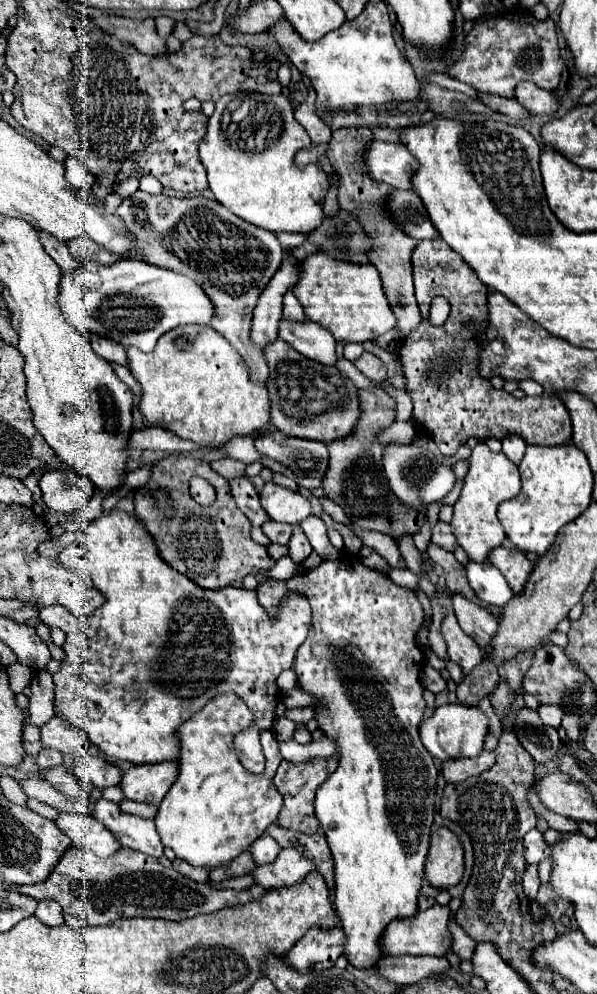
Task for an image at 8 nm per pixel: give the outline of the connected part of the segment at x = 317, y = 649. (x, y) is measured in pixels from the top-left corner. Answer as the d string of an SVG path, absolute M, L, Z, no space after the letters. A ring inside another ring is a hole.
M342 555L340 561L322 561L322 565L318 565L312 571L306 571L302 575L294 575L288 581L264 581L256 591L258 591L258 599L260 603L268 609L270 615L276 615L280 601L290 593L300 593L304 597L308 597L310 607L312 607L312 625L308 629L308 637L306 641L300 645L298 653L296 653L296 661L294 661L294 671L298 675L298 687L314 697L318 697L324 707L316 707L316 719L318 719L318 727L324 731L326 737L336 739L338 743L338 753L340 753L340 763L338 769L328 777L328 781L324 781L324 785L320 785L320 789L316 791L316 817L326 833L332 857L334 857L334 867L336 867L336 897L334 897L334 905L336 905L336 913L340 917L340 925L344 931L344 955L348 959L350 965L354 965L356 969L370 969L376 967L378 961L384 957L384 953L380 953L380 941L382 935L388 927L390 921L394 919L406 919L406 917L414 917L418 915L418 895L422 889L422 881L424 881L424 861L428 855L428 847L430 847L430 825L434 821L434 801L436 801L436 779L438 779L438 767L434 757L426 751L426 747L420 741L420 723L424 717L424 697L422 697L422 685L420 685L420 671L424 669L424 655L422 651L416 647L416 633L420 629L420 623L424 619L424 611L422 605L418 601L418 597L404 589L398 587L390 581L388 575L378 573L374 569L368 569L364 563L360 563L362 559L358 555Z

